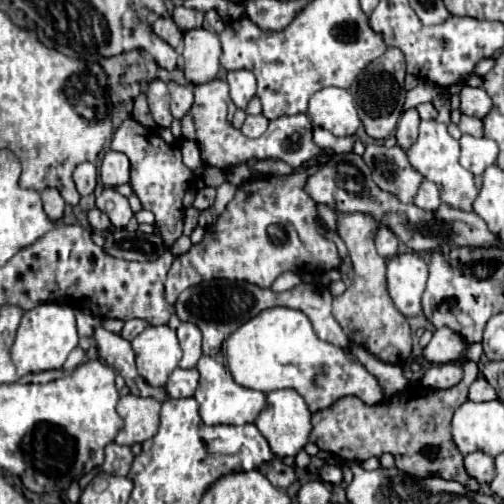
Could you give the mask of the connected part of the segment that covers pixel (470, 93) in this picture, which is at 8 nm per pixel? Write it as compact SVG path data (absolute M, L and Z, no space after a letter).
M463 85L459 91L459 97L461 97L461 113L471 115L471 117L479 117L479 119L483 119L485 113L489 113L489 109L493 105L489 101L489 95L481 87Z

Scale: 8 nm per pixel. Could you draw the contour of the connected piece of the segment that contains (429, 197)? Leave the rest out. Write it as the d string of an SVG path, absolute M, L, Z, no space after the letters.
M425 181L421 187L419 187L419 193L415 197L415 205L421 207L421 209L437 209L441 205L441 199L439 199L439 187L435 183L429 183Z

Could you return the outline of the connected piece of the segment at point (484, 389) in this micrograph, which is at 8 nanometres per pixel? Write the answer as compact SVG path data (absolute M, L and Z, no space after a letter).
M477 377L469 387L469 399L471 401L493 401L495 389L487 383L485 377Z

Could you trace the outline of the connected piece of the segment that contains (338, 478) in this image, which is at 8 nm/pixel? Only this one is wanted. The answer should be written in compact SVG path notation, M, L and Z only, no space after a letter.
M325 463L323 467L319 467L319 477L321 477L321 481L333 483L333 485L337 485L337 483L343 481L341 469L337 465L329 465L329 463Z

